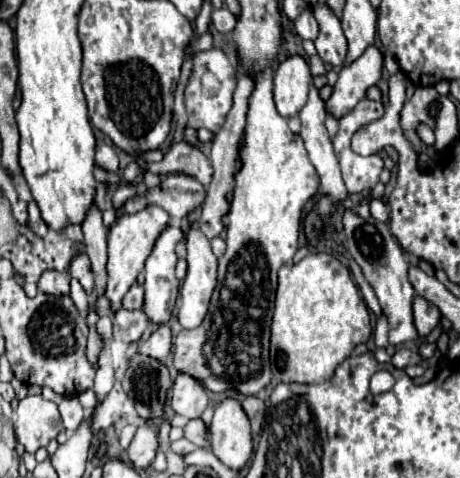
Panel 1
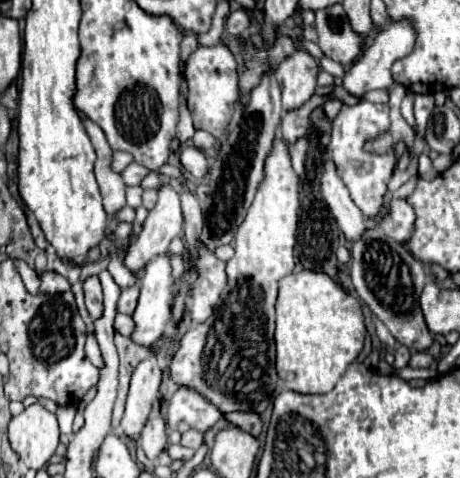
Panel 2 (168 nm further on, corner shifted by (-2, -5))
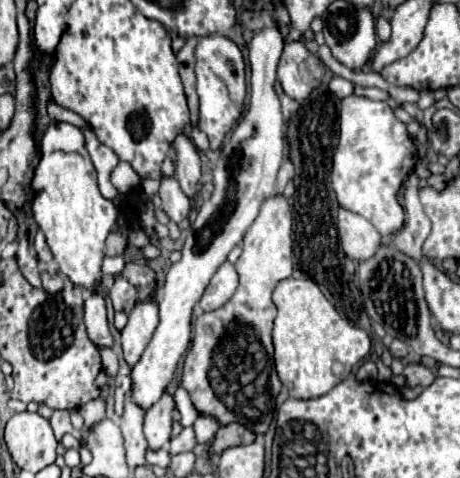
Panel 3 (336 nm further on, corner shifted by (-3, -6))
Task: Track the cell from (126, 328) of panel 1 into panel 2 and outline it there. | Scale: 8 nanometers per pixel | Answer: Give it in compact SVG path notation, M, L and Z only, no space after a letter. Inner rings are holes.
M118 313L118 315L116 315L116 321L114 321L114 329L116 329L118 333L130 337L130 333L132 333L132 329L134 329L134 321L132 321L132 317L130 317L130 315L122 315L122 313Z

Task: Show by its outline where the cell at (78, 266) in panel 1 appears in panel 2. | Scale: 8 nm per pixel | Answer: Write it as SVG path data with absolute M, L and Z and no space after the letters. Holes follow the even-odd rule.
M92 275L84 283L84 297L86 297L86 309L92 319L98 319L102 315L102 285L98 283L98 277Z

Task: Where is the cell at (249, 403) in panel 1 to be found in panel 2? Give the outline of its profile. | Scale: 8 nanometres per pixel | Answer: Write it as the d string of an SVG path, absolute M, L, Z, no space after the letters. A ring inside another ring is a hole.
M236 411L236 413L226 413L226 415L224 415L224 419L226 419L230 425L234 425L234 427L238 427L238 429L242 429L242 431L246 431L246 433L254 435L254 437L258 437L258 435L260 435L262 421L260 421L260 417L258 417L256 413Z

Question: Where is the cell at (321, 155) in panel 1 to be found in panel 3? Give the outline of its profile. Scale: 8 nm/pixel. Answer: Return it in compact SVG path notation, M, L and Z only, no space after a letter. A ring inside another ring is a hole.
M339 206L337 228L339 228L341 246L347 258L351 260L371 258L375 254L375 248L379 248L381 244L381 234L375 230L375 226L367 222L363 216L345 210L343 206Z

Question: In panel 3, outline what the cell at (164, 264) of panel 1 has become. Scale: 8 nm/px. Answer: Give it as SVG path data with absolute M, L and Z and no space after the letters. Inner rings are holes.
M153 292L147 300L135 304L135 308L129 314L129 322L121 332L123 354L129 366L137 364L157 324L159 324L159 300L157 300L157 292Z

